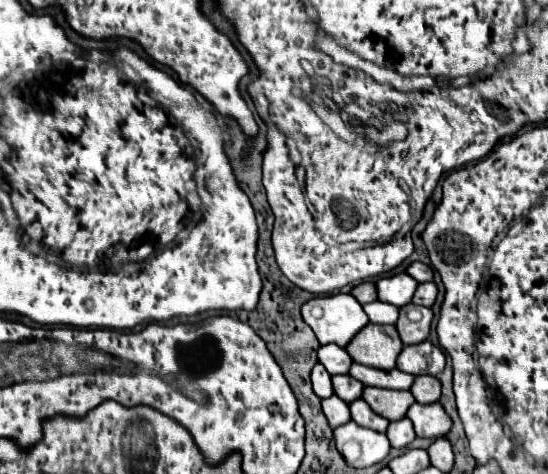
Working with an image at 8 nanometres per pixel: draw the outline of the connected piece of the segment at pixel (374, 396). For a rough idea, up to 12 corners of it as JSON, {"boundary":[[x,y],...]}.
{"boundary":[[365,388],[383,418],[401,420],[415,402],[409,390]]}

